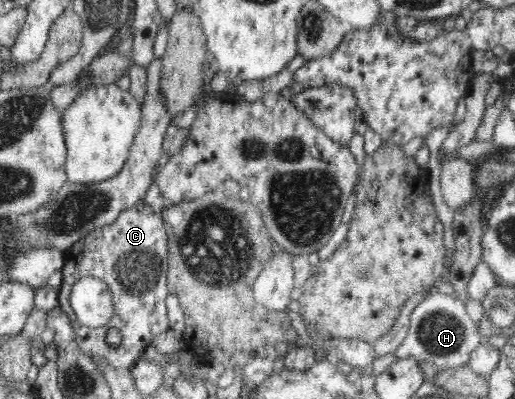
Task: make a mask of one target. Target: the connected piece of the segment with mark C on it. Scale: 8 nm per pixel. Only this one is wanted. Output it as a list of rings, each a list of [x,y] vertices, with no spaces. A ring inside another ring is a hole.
[[[140,199],[133,207],[123,210],[117,219],[114,219],[112,224],[98,227],[90,231],[85,237],[82,237],[77,243],[74,243],[69,249],[65,251],[65,268],[61,271],[63,273],[62,283],[59,289],[58,300],[61,311],[67,314],[71,328],[76,332],[82,325],[77,321],[75,312],[69,303],[69,293],[71,287],[75,285],[76,281],[81,278],[95,277],[105,280],[111,294],[113,294],[113,304],[115,304],[115,315],[111,317],[109,323],[103,327],[96,328],[93,333],[89,333],[89,339],[79,339],[77,337],[76,343],[80,349],[87,349],[87,341],[95,343],[91,347],[97,347],[97,353],[101,358],[107,357],[108,363],[117,371],[129,372],[137,360],[139,360],[146,348],[152,343],[155,337],[160,334],[162,336],[169,330],[168,311],[166,310],[166,299],[169,297],[167,291],[167,271],[168,271],[168,233],[166,232],[164,221],[162,220],[153,208]],[[110,327],[119,329],[123,334],[121,337],[121,345],[117,349],[113,349],[106,342],[107,330]]]

